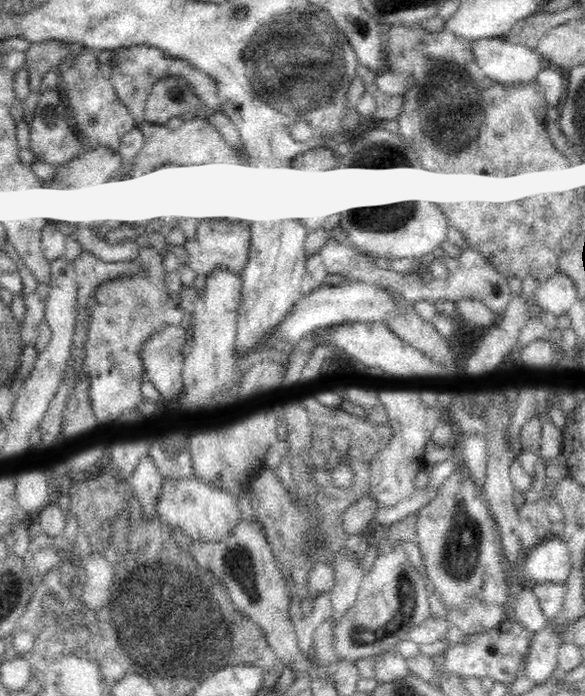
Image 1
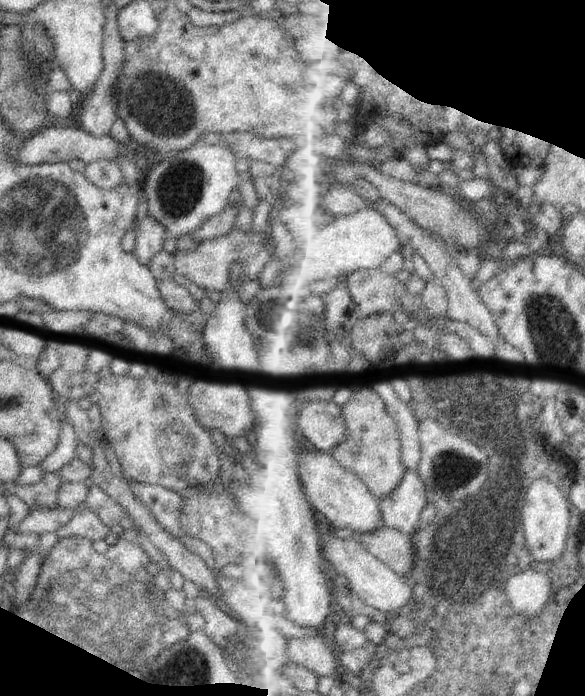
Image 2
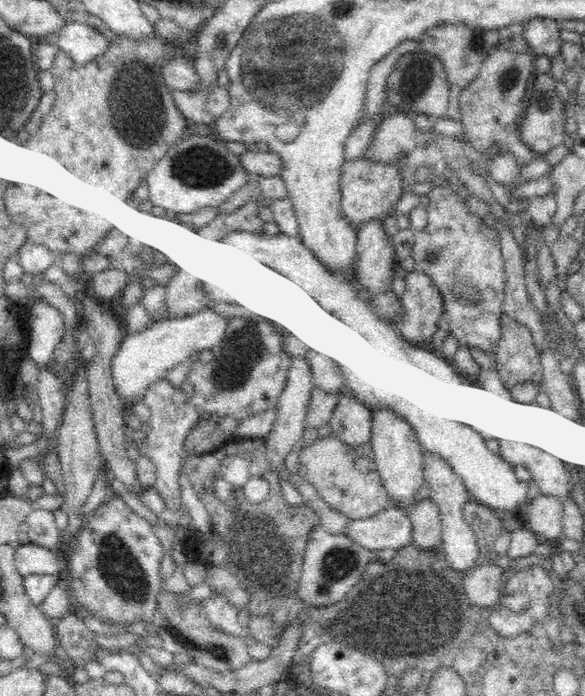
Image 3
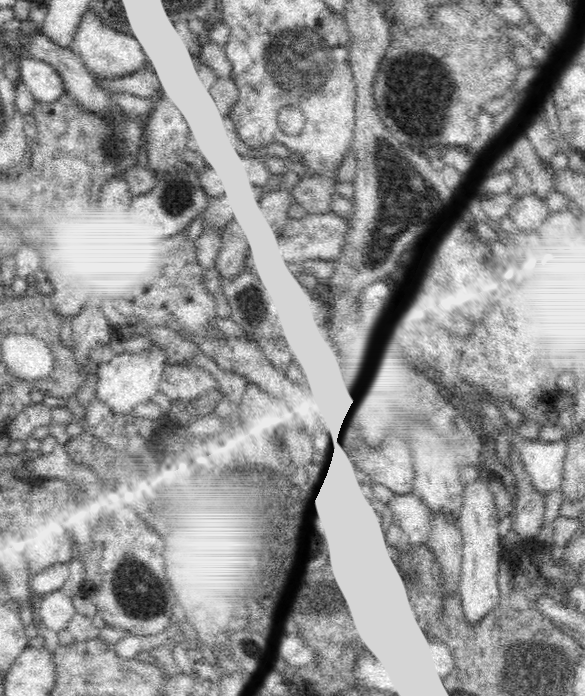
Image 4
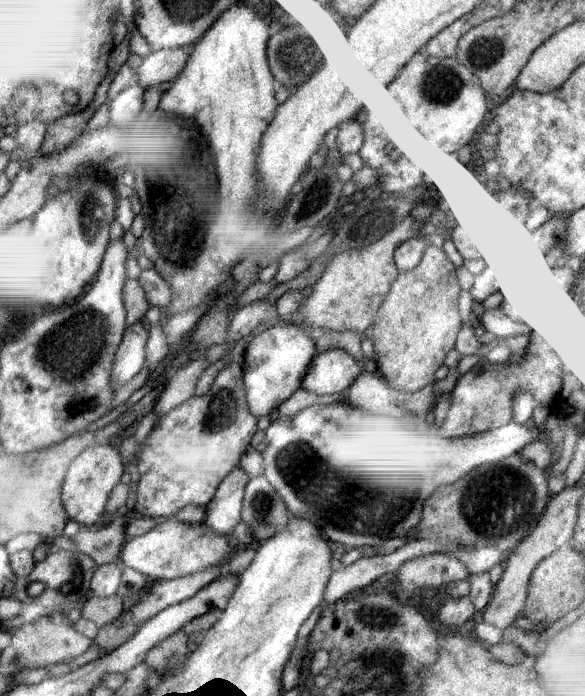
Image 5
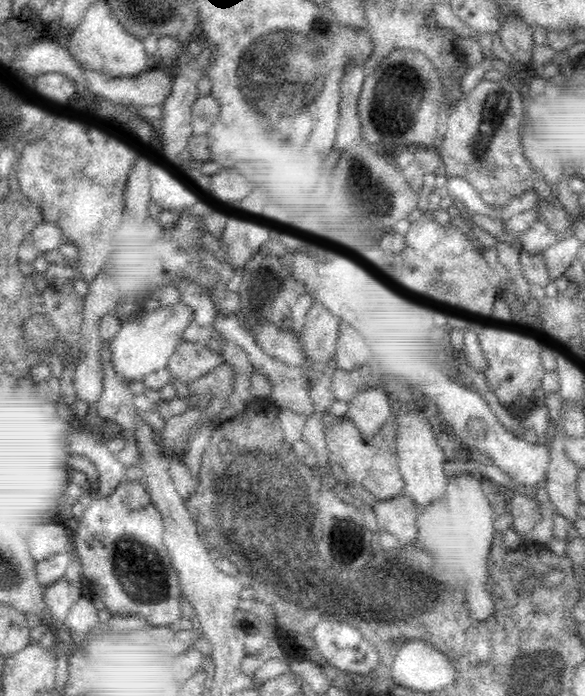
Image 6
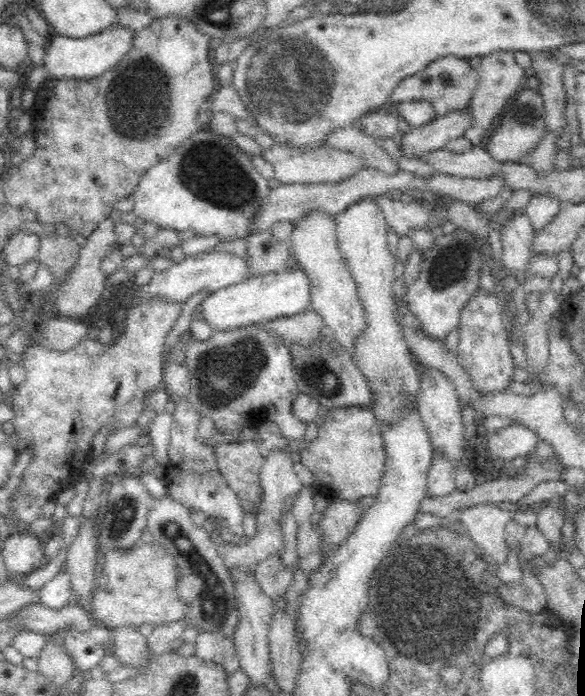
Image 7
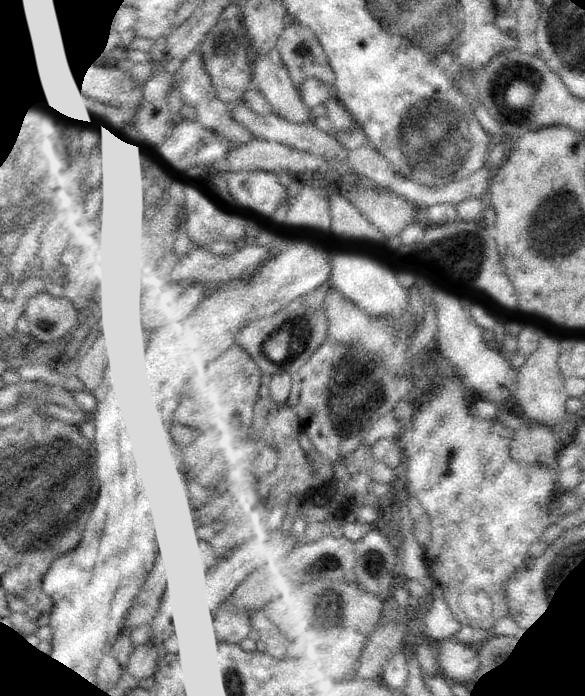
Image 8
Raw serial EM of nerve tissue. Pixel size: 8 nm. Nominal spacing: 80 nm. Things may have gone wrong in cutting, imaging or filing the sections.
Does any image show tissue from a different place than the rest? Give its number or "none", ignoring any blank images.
5

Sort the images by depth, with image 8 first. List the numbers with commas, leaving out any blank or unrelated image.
8, 7, 1, 3, 2, 6, 4

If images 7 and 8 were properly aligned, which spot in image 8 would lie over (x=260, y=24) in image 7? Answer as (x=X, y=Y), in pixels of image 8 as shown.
(x=489, y=99)

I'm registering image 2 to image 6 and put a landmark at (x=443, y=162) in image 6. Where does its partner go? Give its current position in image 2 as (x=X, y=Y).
(x=48, y=377)

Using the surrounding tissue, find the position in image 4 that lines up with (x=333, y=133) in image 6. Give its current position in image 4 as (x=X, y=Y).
(x=356, y=128)

